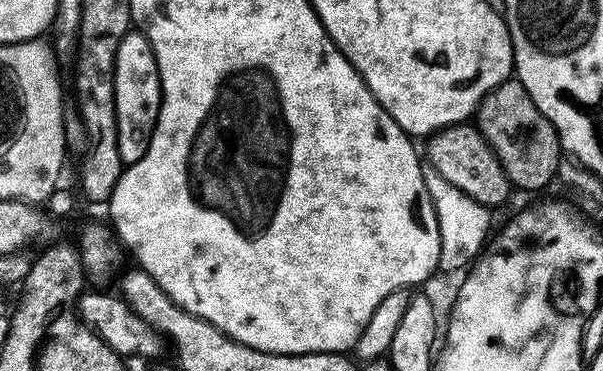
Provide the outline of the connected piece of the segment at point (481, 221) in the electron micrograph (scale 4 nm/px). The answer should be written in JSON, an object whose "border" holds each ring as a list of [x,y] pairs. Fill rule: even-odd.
{"border":[[[422,164],[421,170],[423,171],[423,183],[429,192],[429,198],[439,223],[439,235],[441,236],[440,268],[464,269],[472,266],[482,250],[486,248],[487,238],[490,236],[490,210],[475,199],[471,199],[471,195],[459,191],[459,187],[447,183],[447,179],[443,179],[443,175],[439,175],[439,171],[433,165]]]}

